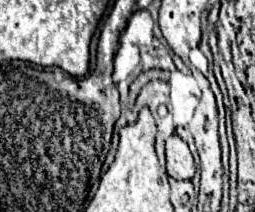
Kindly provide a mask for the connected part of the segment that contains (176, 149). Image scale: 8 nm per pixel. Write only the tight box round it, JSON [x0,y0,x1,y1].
[166,134,196,180]

